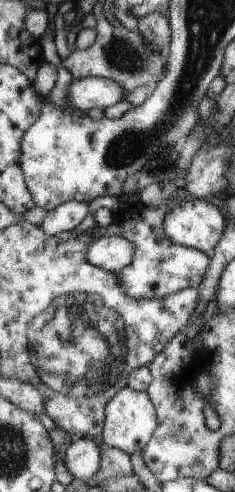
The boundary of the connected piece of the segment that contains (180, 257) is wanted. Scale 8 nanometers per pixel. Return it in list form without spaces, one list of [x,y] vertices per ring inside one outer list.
[[[176,190],[168,195],[169,205],[159,208],[148,208],[140,200],[132,201],[120,206],[113,213],[114,221],[121,224],[122,235],[135,248],[133,261],[116,273],[120,283],[132,298],[149,299],[164,298],[169,294],[190,287],[199,287],[204,280],[210,257],[204,251],[174,244],[167,236],[163,227],[166,213],[174,206],[188,199],[186,191]]]

